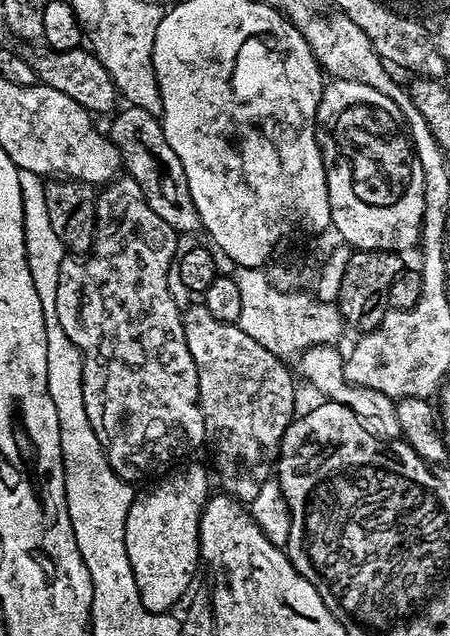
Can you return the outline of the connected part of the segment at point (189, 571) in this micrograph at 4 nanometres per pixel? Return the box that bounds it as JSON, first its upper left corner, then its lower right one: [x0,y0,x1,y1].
[126,462,210,614]

